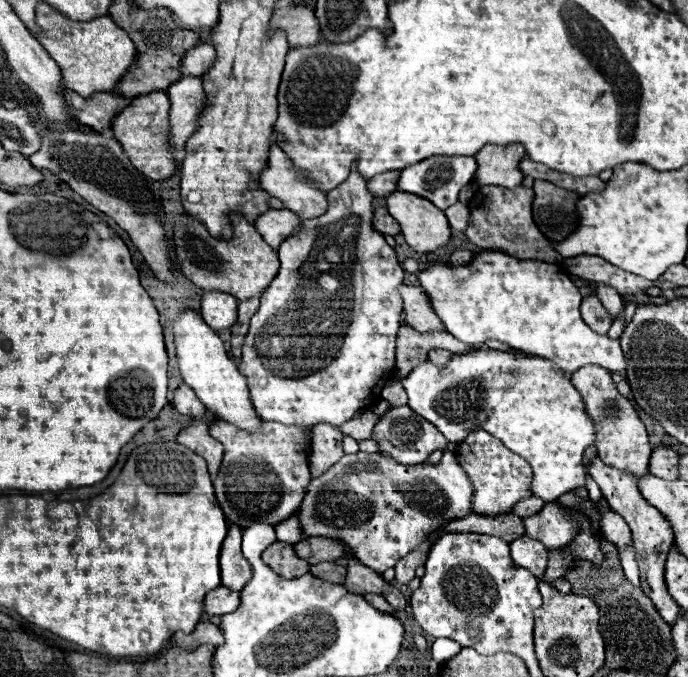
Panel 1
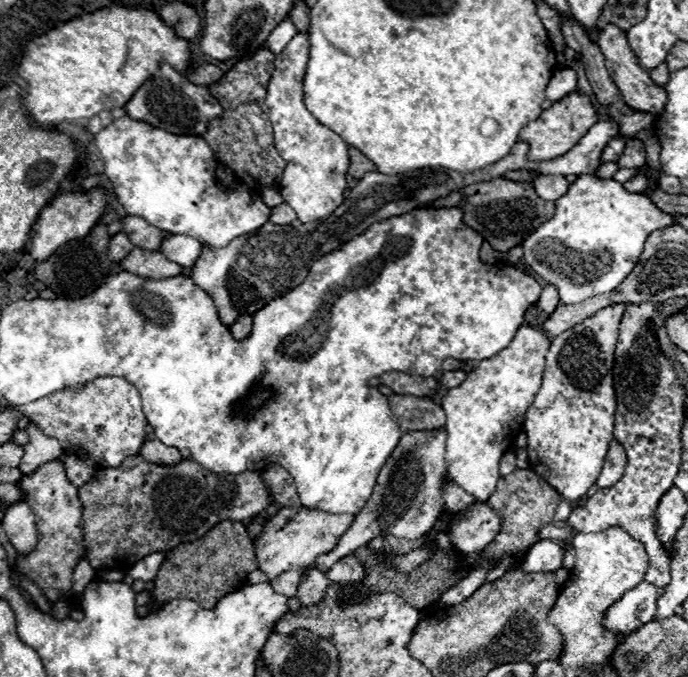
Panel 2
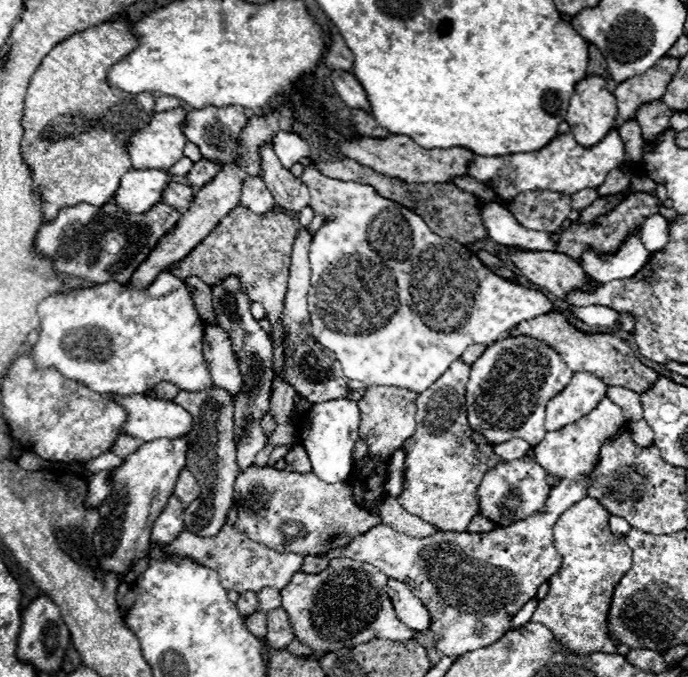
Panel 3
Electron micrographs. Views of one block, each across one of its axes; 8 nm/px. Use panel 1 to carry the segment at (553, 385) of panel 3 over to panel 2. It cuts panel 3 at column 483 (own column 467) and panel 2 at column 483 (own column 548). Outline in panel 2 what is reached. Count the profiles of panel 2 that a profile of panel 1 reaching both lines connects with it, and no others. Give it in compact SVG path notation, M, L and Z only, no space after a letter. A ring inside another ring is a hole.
M548 284L542 288L538 308L542 310L542 318L538 326L526 328L520 326L518 334L512 338L510 346L502 350L502 354L480 362L474 372L466 376L466 380L458 388L450 388L442 398L440 406L446 412L446 468L452 482L472 494L476 500L486 502L498 484L500 478L500 458L512 446L516 436L522 432L524 412L540 390L544 358L550 348L550 340L542 334L540 324L554 312L560 304L558 288Z

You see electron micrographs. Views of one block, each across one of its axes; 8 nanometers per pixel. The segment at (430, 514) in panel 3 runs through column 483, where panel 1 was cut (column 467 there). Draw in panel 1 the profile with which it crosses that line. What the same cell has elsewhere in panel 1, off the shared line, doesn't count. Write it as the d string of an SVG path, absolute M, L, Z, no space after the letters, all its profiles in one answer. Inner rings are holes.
M478 430L478 432L470 432L468 438L464 438L456 450L454 450L456 460L460 462L460 466L464 468L474 494L472 494L472 512L478 516L500 516L500 514L508 514L512 512L512 508L516 506L516 502L532 496L530 484L532 484L532 468L530 464L520 458L518 454L514 454L512 450L508 450L496 436Z

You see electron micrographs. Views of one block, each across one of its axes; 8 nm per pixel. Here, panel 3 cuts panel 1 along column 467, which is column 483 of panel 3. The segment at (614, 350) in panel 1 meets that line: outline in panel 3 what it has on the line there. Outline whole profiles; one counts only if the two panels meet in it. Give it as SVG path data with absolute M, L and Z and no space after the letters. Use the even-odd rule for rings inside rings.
M308 164L304 166L302 172L302 182L306 184L308 192L310 192L310 208L323 217L323 225L313 234L312 244L310 247L309 259L311 268L311 286L318 290L308 290L308 312L312 316L312 334L314 338L328 350L332 350L338 358L338 362L342 364L342 370L346 374L346 378L350 380L360 380L366 386L398 386L398 388L408 388L412 392L424 392L426 388L430 388L448 368L454 360L458 360L462 356L462 352L472 346L472 344L494 344L496 340L504 338L506 332L516 326L522 320L534 318L538 314L548 314L552 312L552 300L548 300L548 296L544 296L538 290L530 290L518 282L510 282L502 276L496 276L492 270L488 270L466 246L446 240L446 238L438 238L422 218L418 218L418 214L410 212L406 206L400 206L388 198L382 198L378 194L378 190L374 186L368 184L358 184L358 182L342 182L342 180L334 180L328 178L324 174L320 174L320 170L316 168L316 164ZM348 210L348 212L346 212ZM378 216L378 218L376 218ZM368 238L374 238L374 250L368 242ZM340 262L342 264L336 264ZM336 266L340 266L342 272L328 272L328 270L336 270Z

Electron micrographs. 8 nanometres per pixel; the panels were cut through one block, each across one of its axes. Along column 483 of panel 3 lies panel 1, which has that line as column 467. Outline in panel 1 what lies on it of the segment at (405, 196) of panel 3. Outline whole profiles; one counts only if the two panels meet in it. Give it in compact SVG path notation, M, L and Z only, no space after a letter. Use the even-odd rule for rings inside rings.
M482 186L468 202L470 220L468 228L464 230L466 238L474 242L480 248L498 248L504 250L516 258L538 258L546 262L560 262L562 258L548 246L548 240L544 234L540 234L540 228L532 220L532 188L498 188L498 186Z

